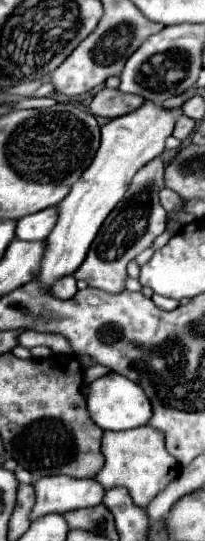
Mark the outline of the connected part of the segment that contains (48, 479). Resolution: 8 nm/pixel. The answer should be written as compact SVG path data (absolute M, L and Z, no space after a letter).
M43 476L35 482L35 506L29 514L29 520L37 520L47 514L67 514L79 508L91 508L101 504L105 488L89 478L75 480L65 476Z

